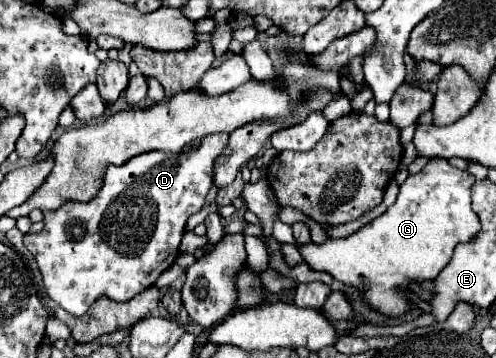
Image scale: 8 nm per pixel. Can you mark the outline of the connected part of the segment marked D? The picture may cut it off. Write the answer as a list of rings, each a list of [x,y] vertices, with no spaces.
[[[209,135],[209,139],[203,139],[201,145],[191,151],[149,151],[129,159],[121,167],[109,165],[105,183],[95,199],[89,203],[69,201],[57,211],[47,211],[43,219],[43,231],[27,233],[25,247],[39,265],[49,297],[67,313],[81,317],[97,297],[109,297],[117,303],[123,303],[147,287],[153,287],[157,277],[175,263],[187,219],[205,205],[205,197],[213,185],[213,165],[215,159],[225,151],[227,139],[229,135]]]

